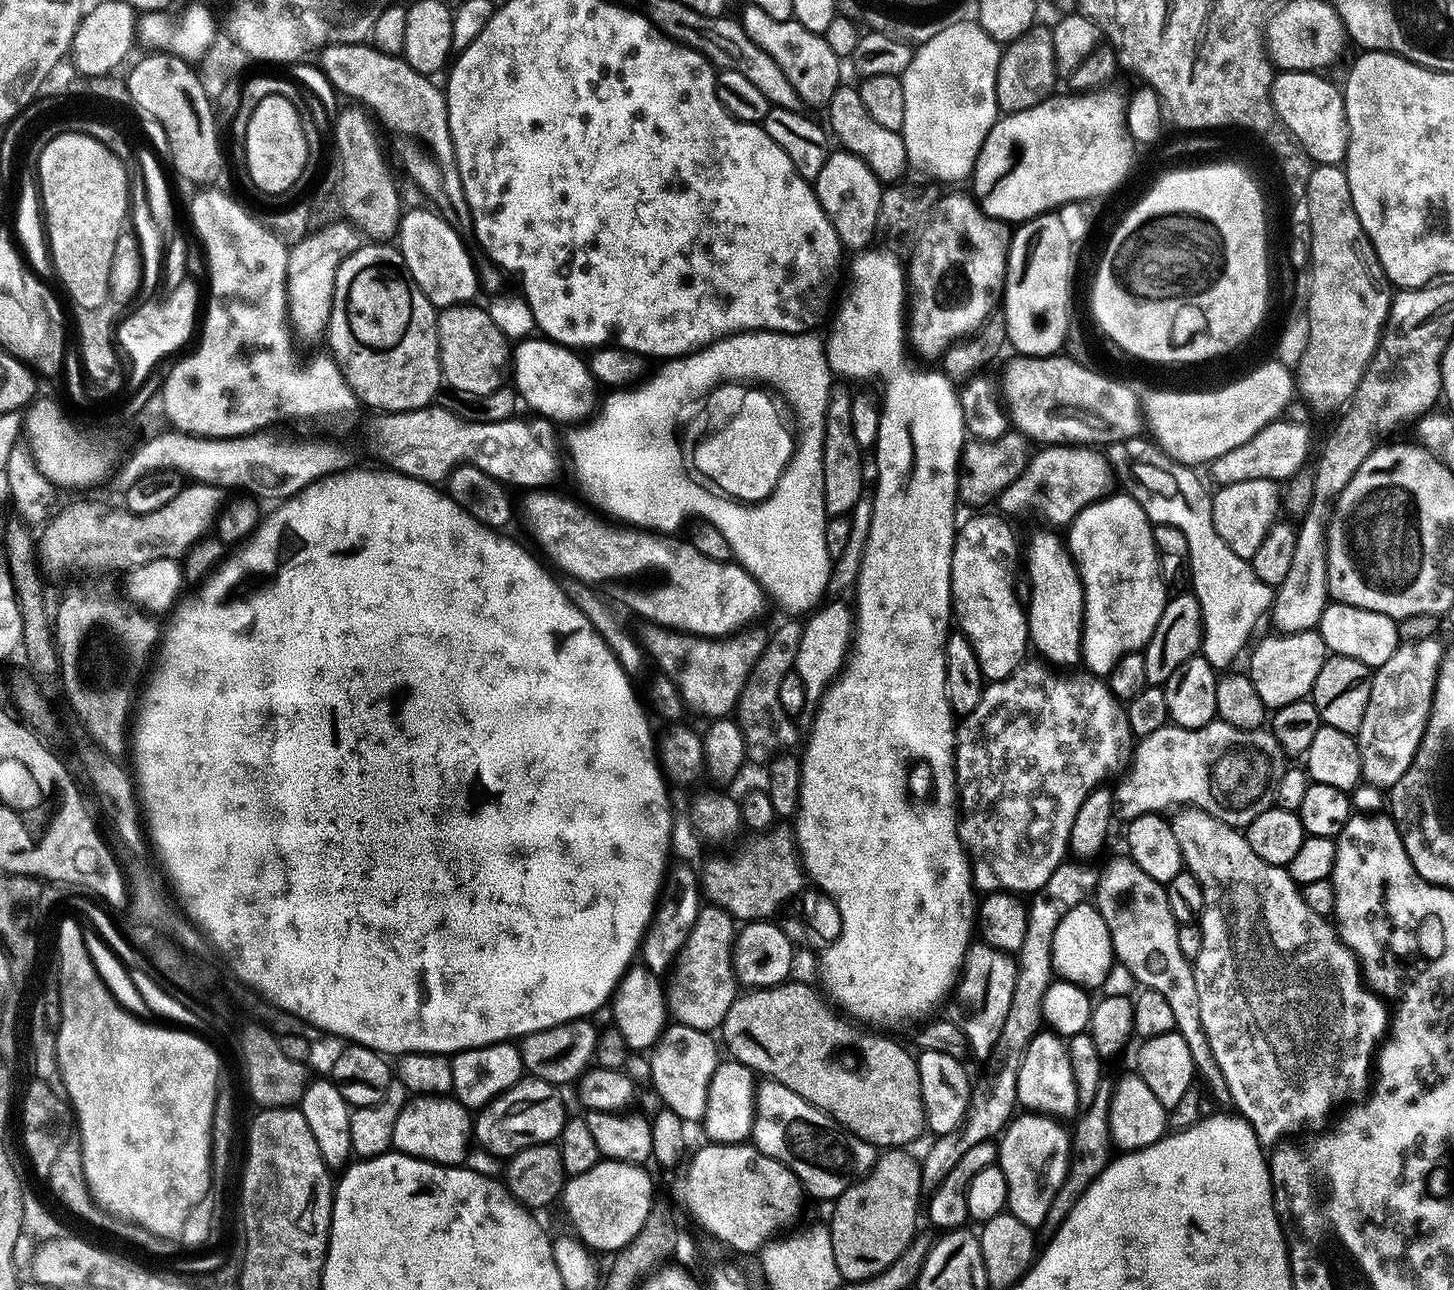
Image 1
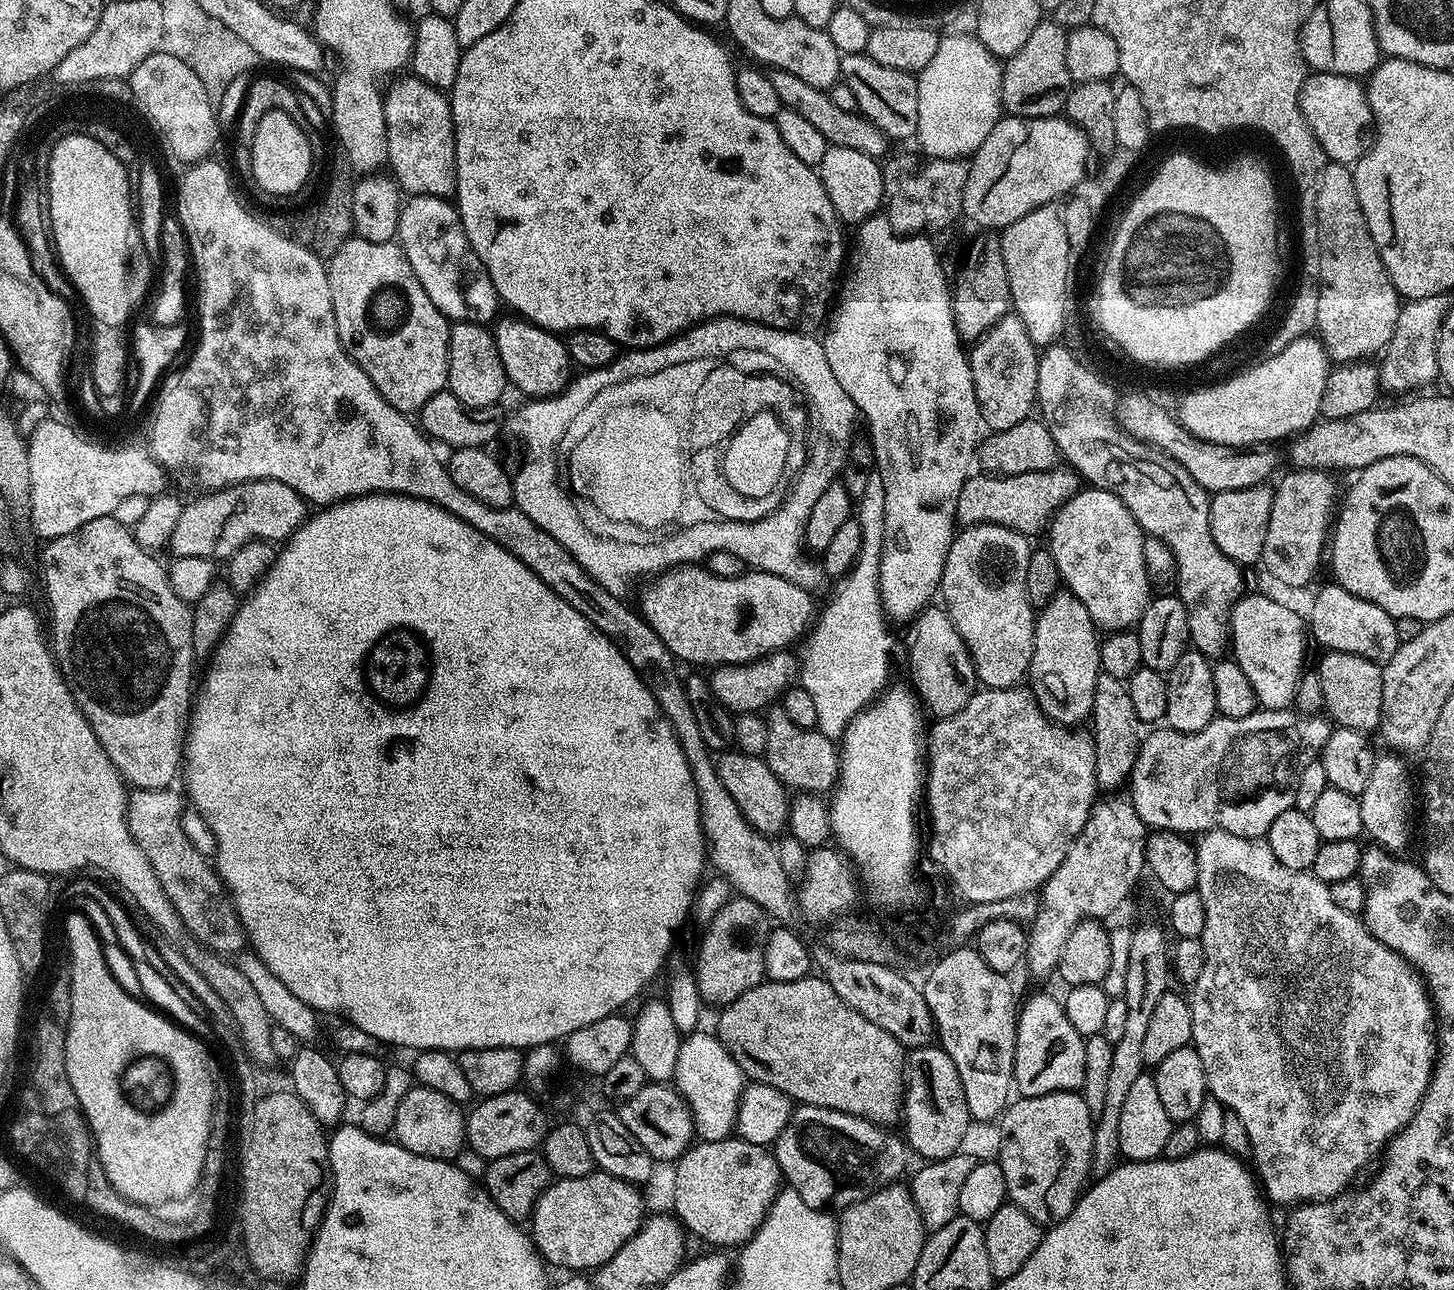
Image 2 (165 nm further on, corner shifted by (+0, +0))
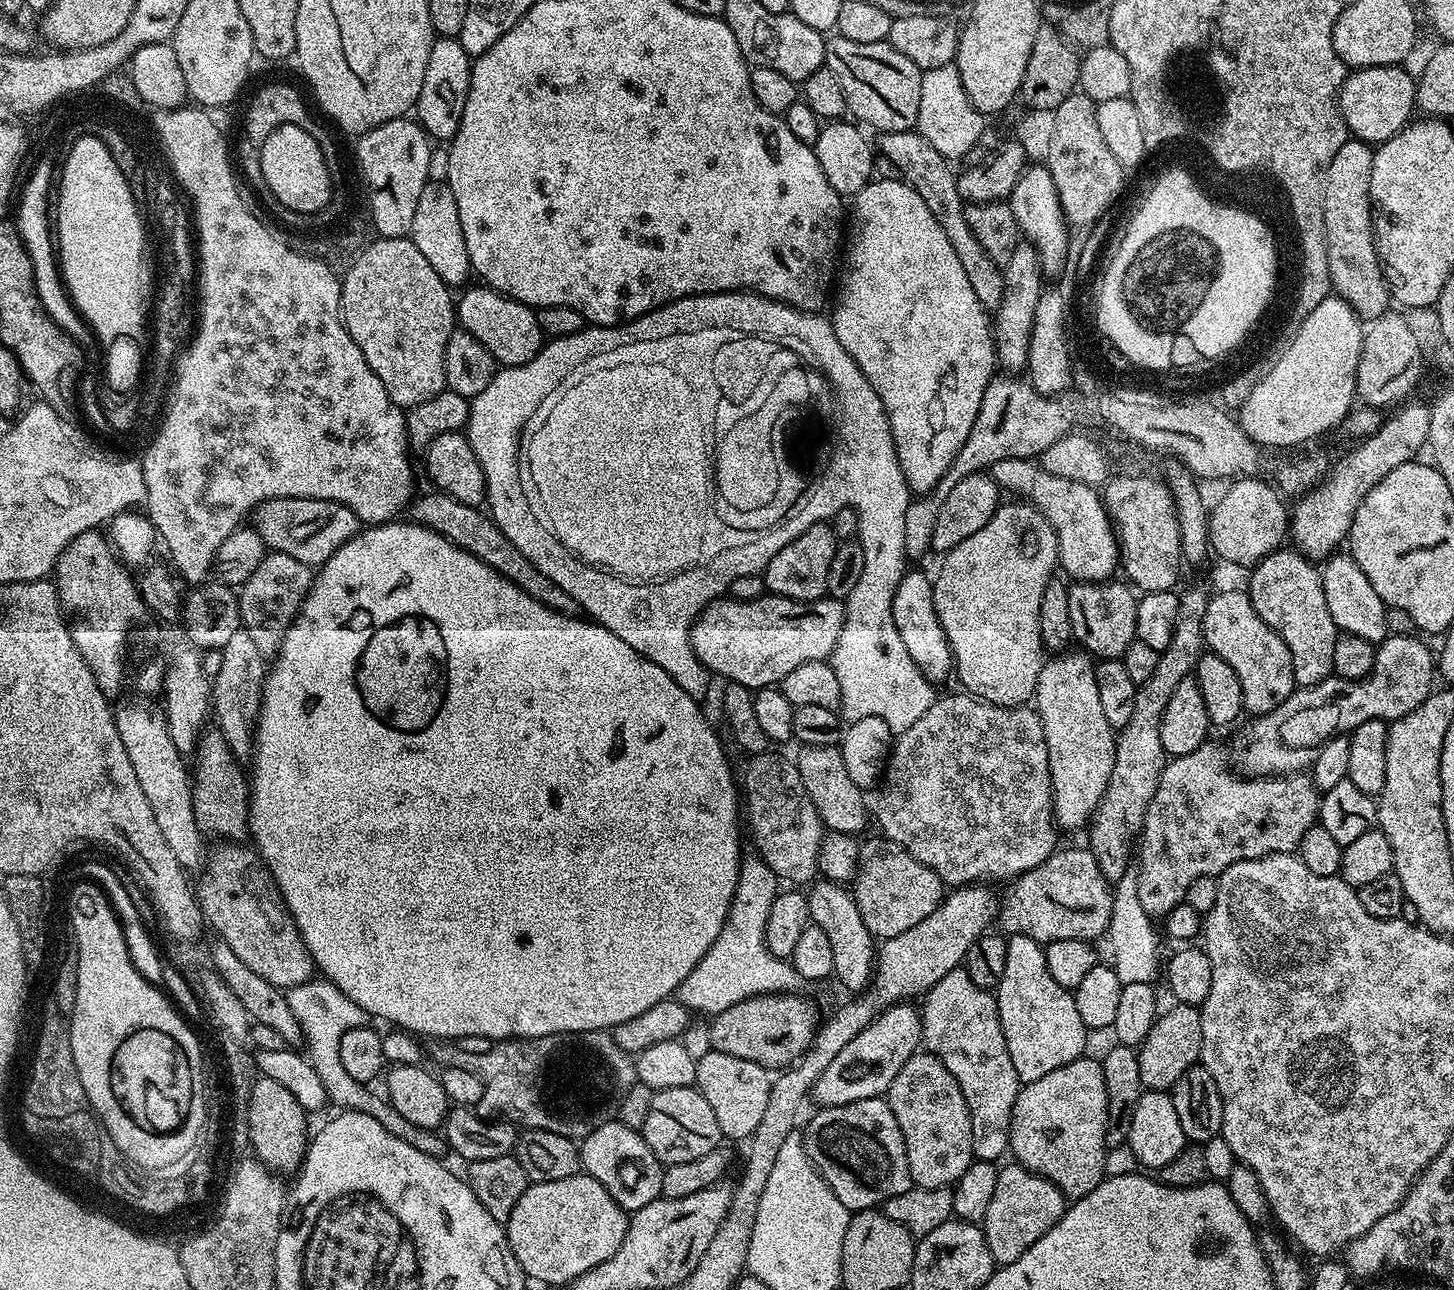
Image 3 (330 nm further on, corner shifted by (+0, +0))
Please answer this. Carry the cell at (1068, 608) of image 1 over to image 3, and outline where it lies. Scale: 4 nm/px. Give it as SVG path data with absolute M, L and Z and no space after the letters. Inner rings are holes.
M1065 650L1045 659L1044 666L1038 674L1034 693L1034 707L1036 713L1040 715L1048 747L1054 824L1060 830L1080 827L1083 829L1091 821L1092 814L1110 782L1110 774L1114 770L1114 758L1116 757L1114 729L1110 726L1106 714L1102 714L1102 701L1098 699L1096 664L1093 657L1089 656L1087 652L1072 651Z

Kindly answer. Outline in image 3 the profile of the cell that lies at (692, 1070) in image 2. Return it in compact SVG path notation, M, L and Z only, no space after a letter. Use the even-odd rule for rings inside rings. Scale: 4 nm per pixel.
M715 1050L708 1052L706 1058L696 1061L696 1087L710 1102L714 1118L718 1118L721 1137L747 1141L758 1127L766 1104L770 1099L773 1077L769 1069L758 1062L746 1062L746 1058L734 1058L734 1054L722 1054Z

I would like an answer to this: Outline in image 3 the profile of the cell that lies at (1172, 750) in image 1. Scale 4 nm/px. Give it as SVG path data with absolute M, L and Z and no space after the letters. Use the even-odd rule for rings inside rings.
M1389 635L1376 649L1374 666L1370 674L1363 680L1344 680L1335 674L1327 676L1309 688L1297 688L1274 710L1264 716L1255 717L1252 725L1236 740L1236 760L1240 763L1239 771L1245 777L1253 776L1287 776L1300 774L1311 765L1314 759L1313 750L1327 742L1331 736L1350 734L1362 722L1367 720L1382 720L1391 722L1402 718L1408 712L1417 708L1425 698L1432 695L1434 685L1434 652L1427 648L1419 635L1394 636Z

